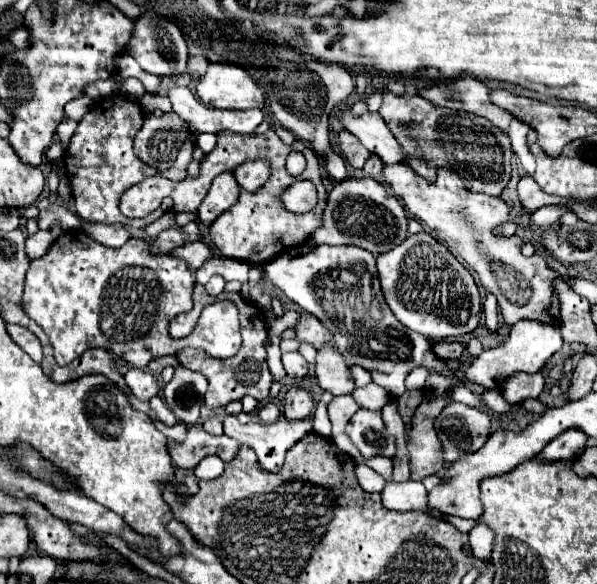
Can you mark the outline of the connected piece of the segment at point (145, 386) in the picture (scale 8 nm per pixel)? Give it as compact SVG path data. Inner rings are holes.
M130 368L124 376L128 388L132 390L132 394L140 400L150 400L154 396L158 396L160 392L160 384L158 384L158 378L154 374L150 374L148 370L136 370L136 368Z

